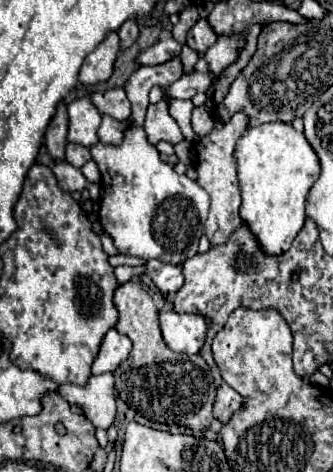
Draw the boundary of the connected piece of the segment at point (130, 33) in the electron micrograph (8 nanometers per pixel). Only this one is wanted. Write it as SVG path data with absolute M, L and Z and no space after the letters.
M127 20L127 22L117 30L117 34L119 34L119 38L121 38L121 50L125 50L125 48L129 48L129 46L137 40L139 28L137 28L135 20Z

